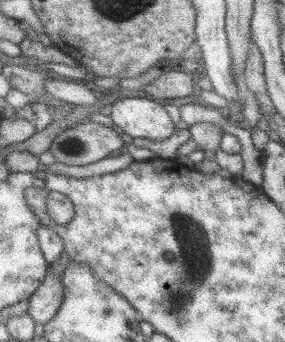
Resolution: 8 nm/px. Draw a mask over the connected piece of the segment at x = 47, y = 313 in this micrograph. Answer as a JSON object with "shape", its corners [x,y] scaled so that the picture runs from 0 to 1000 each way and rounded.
{"shape":[[[168,784],[154,825],[98,871],[95,918],[123,947],[158,950],[204,912],[221,871],[221,825]]]}

